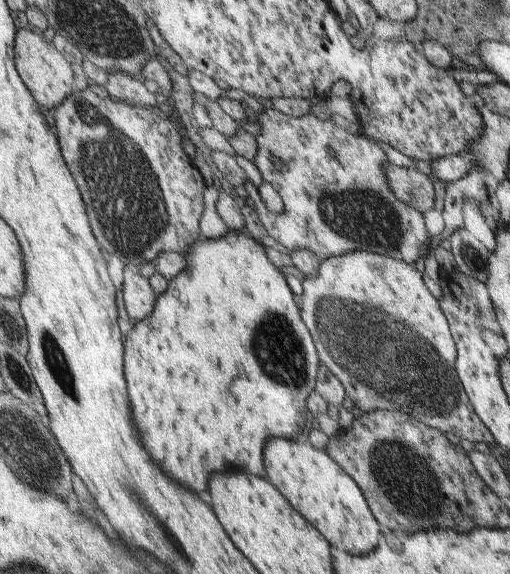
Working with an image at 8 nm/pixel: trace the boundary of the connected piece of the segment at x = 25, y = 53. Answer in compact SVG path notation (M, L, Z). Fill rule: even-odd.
M20 29L17 33L17 67L22 69L22 77L26 77L26 85L30 85L30 91L34 97L38 97L38 103L44 107L58 107L65 103L66 98L75 91L74 71L72 65L66 61L66 57L54 47L52 42L46 41L43 34L38 35L32 30Z

